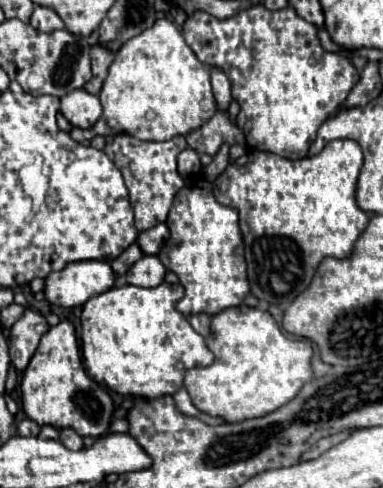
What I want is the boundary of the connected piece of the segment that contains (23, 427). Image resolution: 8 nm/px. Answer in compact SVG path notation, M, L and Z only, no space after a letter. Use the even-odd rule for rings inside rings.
M25 418L17 426L17 434L19 436L37 436L39 434L39 424L33 422L33 420L29 420L29 418Z

